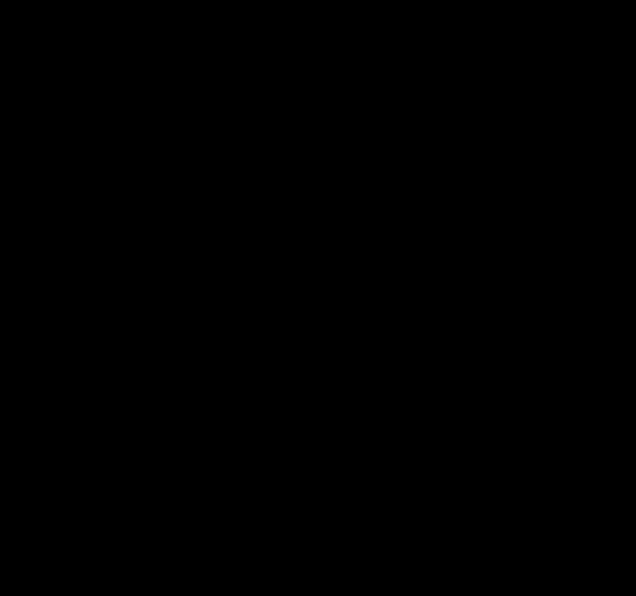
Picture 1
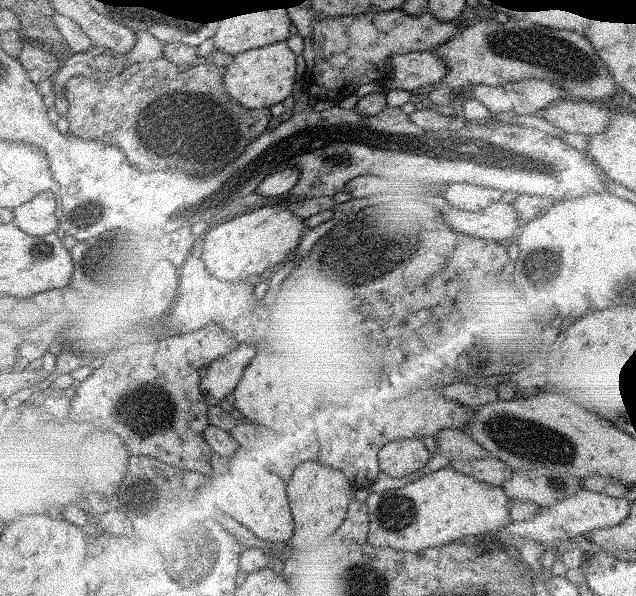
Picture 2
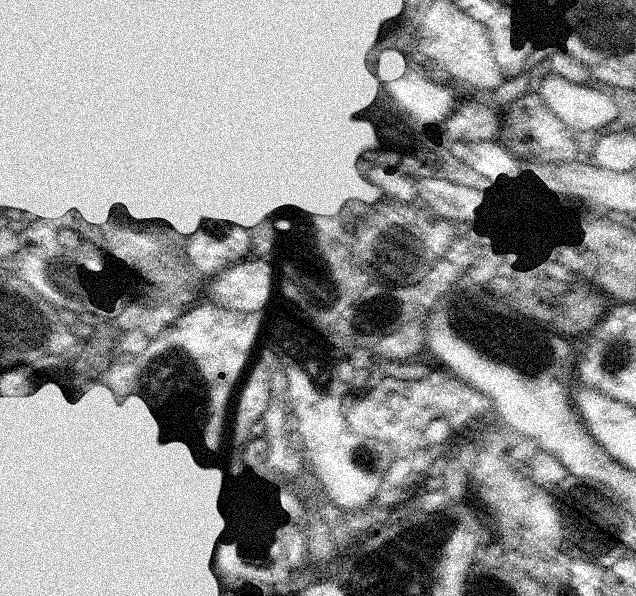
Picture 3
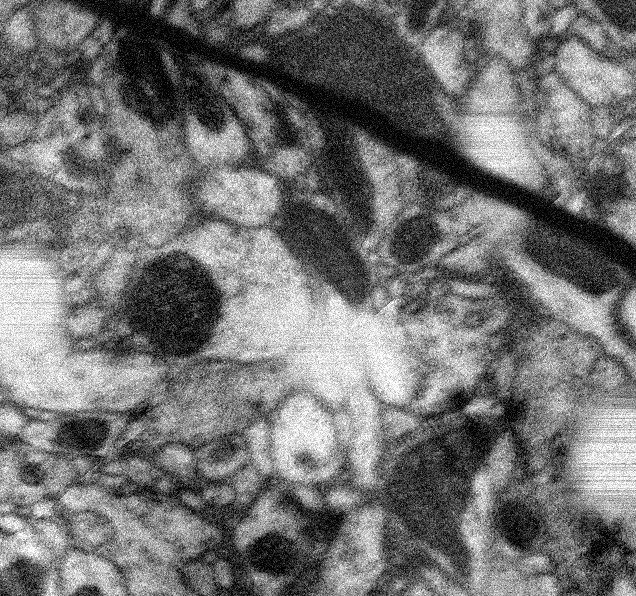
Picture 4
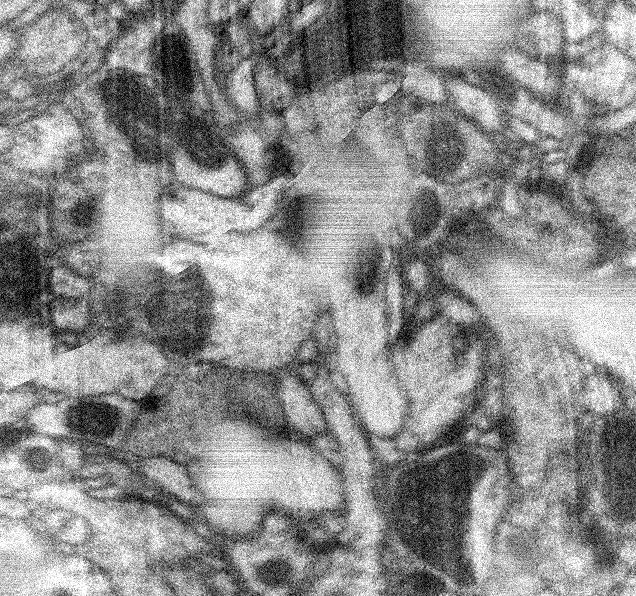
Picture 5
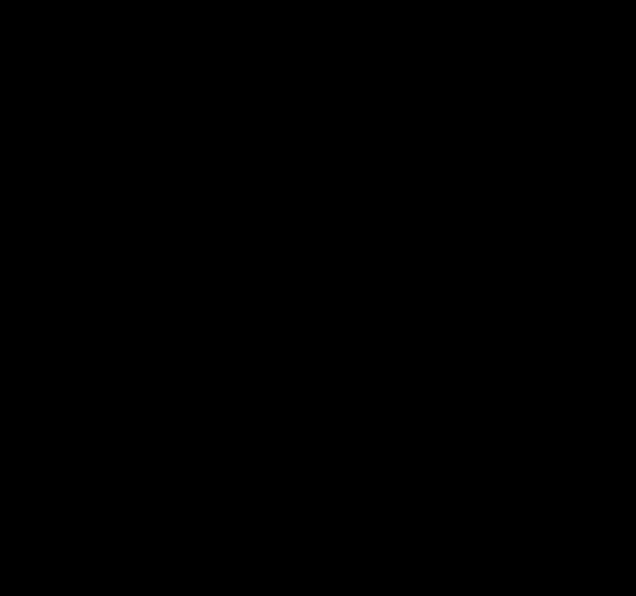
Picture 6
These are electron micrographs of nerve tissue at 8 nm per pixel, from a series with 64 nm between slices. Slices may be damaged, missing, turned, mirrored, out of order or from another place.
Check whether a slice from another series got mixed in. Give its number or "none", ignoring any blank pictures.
2

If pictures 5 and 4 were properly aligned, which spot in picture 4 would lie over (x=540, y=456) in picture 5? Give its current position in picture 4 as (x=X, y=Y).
(x=544, y=431)

